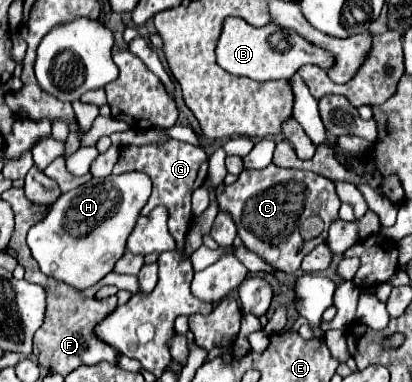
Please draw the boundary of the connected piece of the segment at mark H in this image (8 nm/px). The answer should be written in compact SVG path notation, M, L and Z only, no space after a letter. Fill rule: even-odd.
M133 171L92 179L86 185L62 193L56 203L50 205L46 217L28 231L28 247L32 251L32 257L38 261L42 273L64 281L78 291L98 283L122 257L126 249L126 239L151 192L150 177ZM116 189L121 196L119 205L116 205Z

